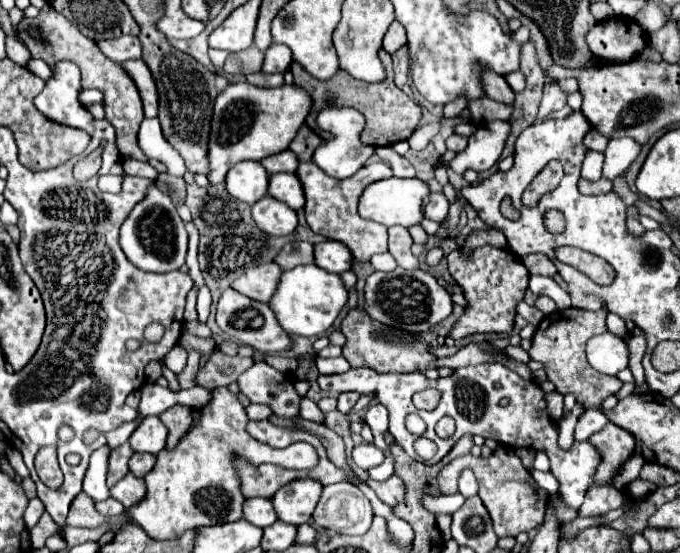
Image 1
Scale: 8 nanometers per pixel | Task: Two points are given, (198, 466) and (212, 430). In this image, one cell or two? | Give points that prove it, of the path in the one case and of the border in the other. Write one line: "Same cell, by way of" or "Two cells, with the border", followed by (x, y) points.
Same cell, by way of (204, 450)

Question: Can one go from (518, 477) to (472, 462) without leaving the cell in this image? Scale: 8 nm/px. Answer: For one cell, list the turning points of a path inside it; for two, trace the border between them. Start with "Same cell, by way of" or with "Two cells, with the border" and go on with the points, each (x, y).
Same cell, by way of (501, 477)

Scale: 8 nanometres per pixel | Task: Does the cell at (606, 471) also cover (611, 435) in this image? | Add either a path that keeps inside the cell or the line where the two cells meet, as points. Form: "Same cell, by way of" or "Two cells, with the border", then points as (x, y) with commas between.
Same cell, by way of (615, 453)

